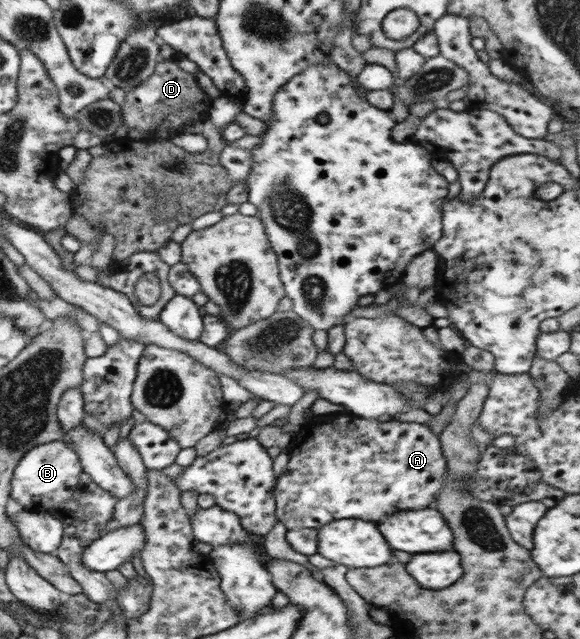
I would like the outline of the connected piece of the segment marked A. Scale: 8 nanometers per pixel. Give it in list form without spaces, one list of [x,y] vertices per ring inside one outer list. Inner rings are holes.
[[[326,415],[315,416],[310,419],[306,429],[295,434],[289,443],[288,453],[290,456],[285,472],[276,482],[274,499],[276,500],[276,517],[285,524],[286,528],[321,528],[324,524],[329,524],[334,520],[357,518],[359,520],[369,520],[369,522],[379,522],[385,515],[397,513],[402,510],[421,510],[427,508],[433,500],[435,492],[444,486],[447,474],[446,456],[443,454],[440,438],[431,431],[425,424],[399,422],[391,419],[389,422],[379,422],[377,419],[365,419],[353,416]]]

